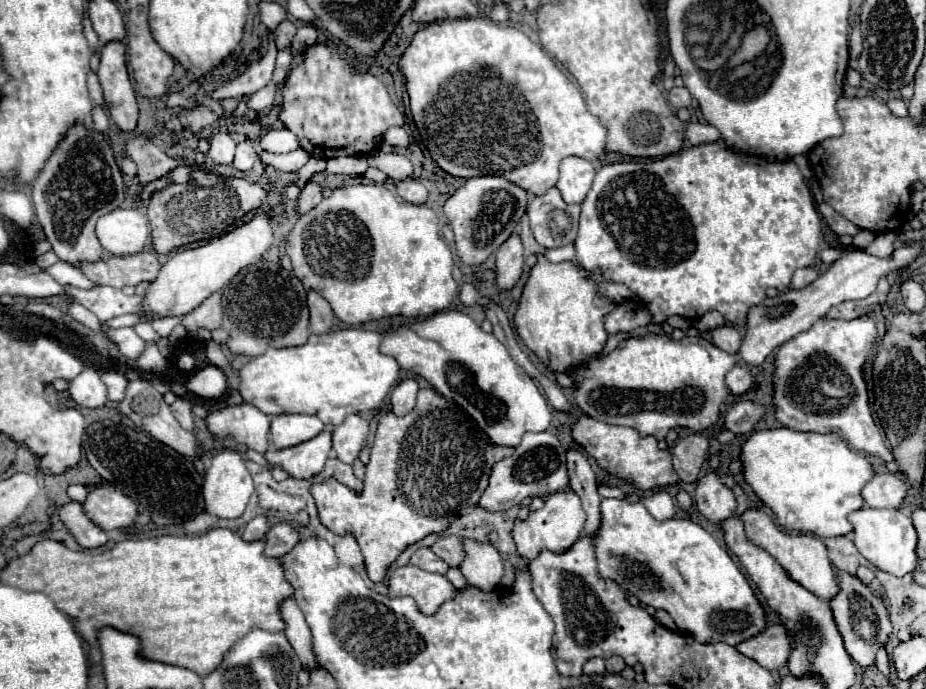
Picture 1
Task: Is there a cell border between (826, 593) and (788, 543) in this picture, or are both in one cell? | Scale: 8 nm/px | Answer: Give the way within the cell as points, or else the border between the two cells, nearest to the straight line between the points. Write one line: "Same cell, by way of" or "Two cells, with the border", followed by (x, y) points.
Same cell, by way of (800, 549)

